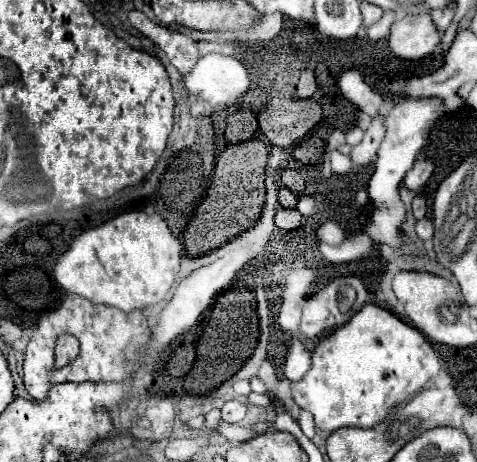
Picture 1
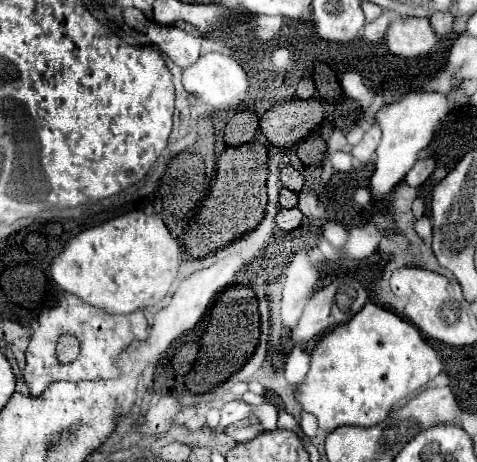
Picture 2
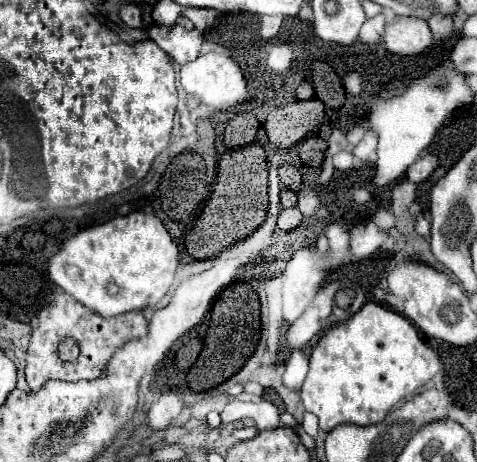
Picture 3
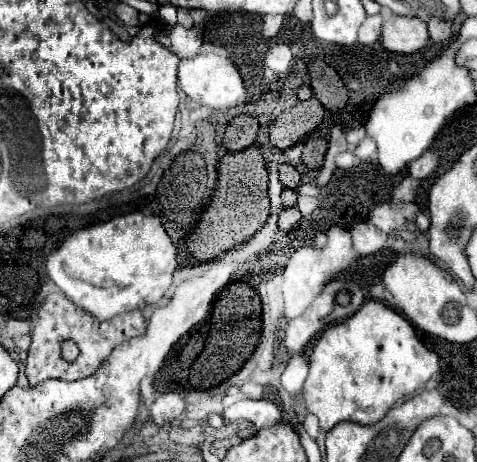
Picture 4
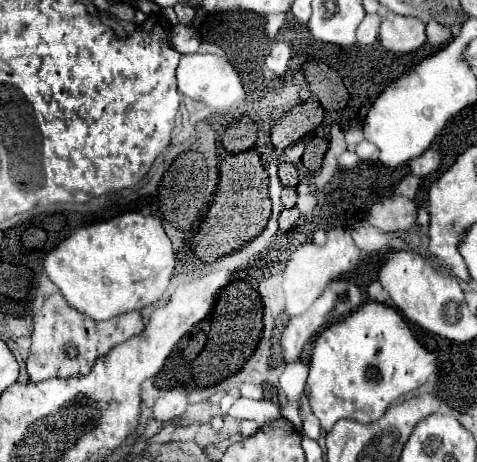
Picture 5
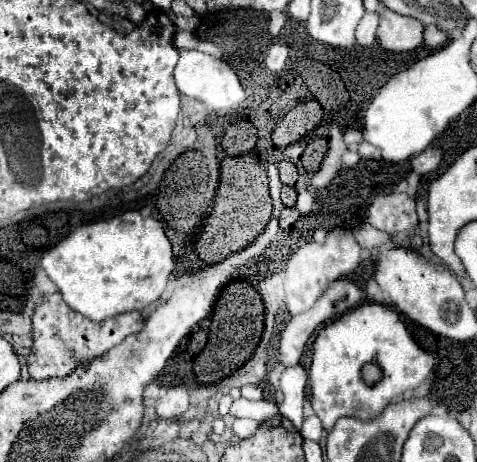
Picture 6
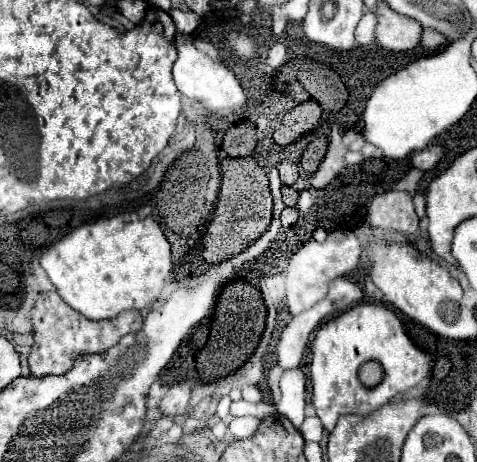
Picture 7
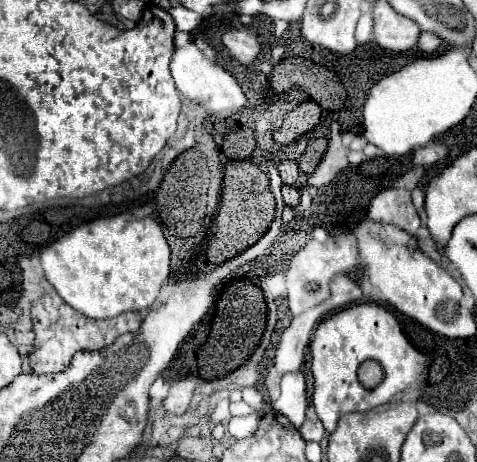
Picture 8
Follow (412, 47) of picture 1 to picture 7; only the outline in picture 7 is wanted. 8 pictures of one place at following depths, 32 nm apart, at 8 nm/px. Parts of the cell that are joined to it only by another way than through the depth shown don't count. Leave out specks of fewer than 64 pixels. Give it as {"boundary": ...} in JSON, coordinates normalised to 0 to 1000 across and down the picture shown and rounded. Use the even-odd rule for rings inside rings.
{"boundary":[[[805,4],[784,26],[792,35],[788,56],[788,87],[801,104],[822,113],[851,113],[868,108],[881,95],[881,56],[872,43],[830,30]]]}

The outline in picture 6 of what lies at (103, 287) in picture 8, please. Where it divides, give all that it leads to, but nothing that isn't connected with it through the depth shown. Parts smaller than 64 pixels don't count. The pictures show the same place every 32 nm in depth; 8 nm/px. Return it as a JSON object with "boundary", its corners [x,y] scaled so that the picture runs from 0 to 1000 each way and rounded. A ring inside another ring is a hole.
{"boundary":[[[260,459],[231,476],[164,489],[143,515],[101,541],[88,558],[88,580],[101,602],[122,619],[130,645],[147,667],[184,684],[189,693],[222,693],[273,671],[298,671],[323,658],[348,623],[352,597],[365,584],[361,528],[348,515],[335,481],[319,468],[302,472],[294,459]]]}

